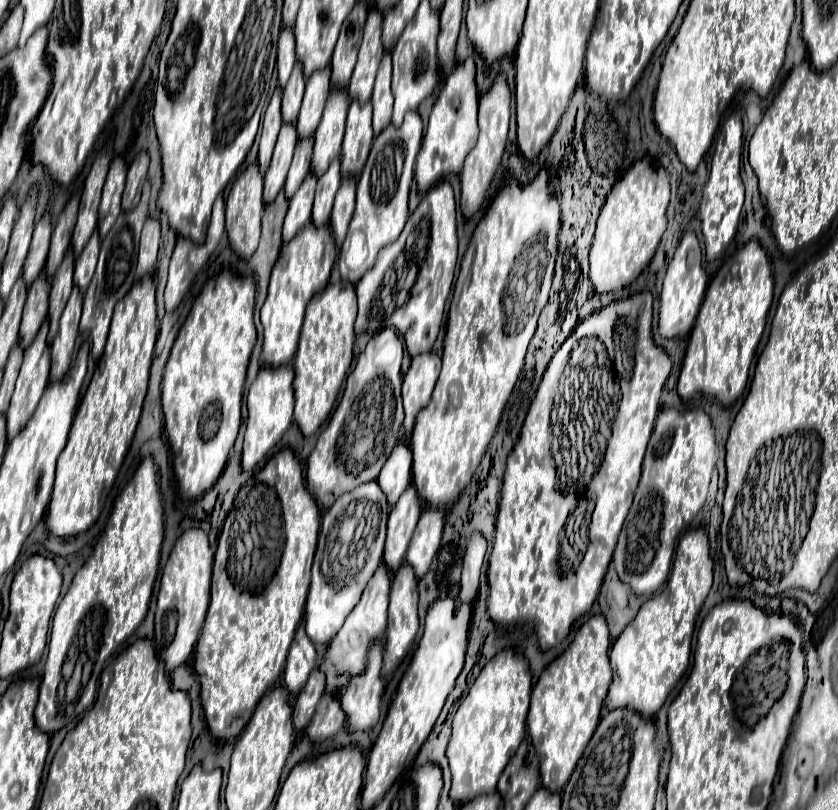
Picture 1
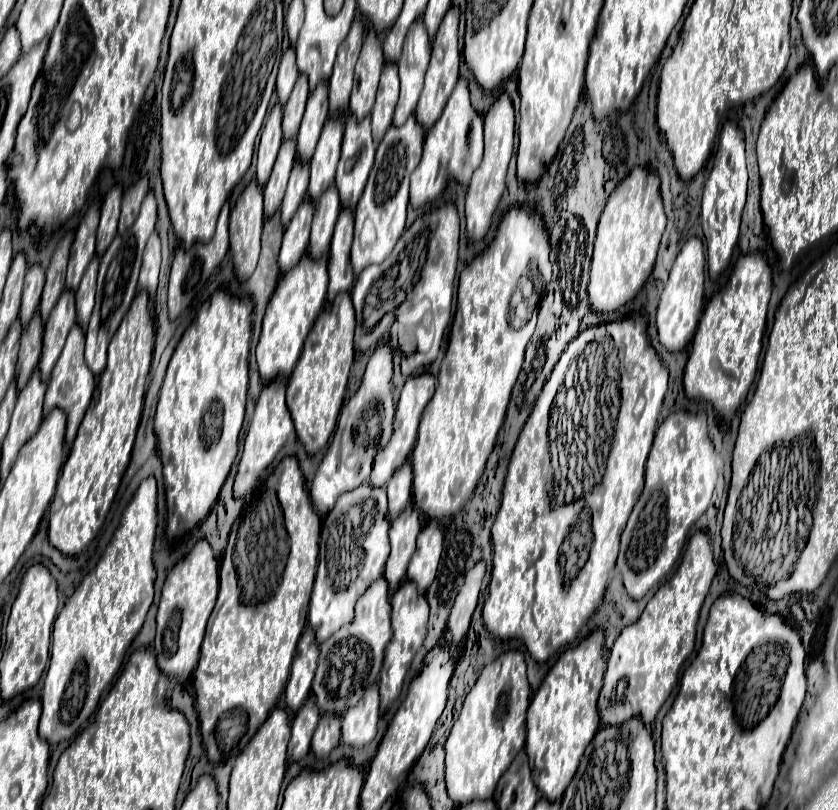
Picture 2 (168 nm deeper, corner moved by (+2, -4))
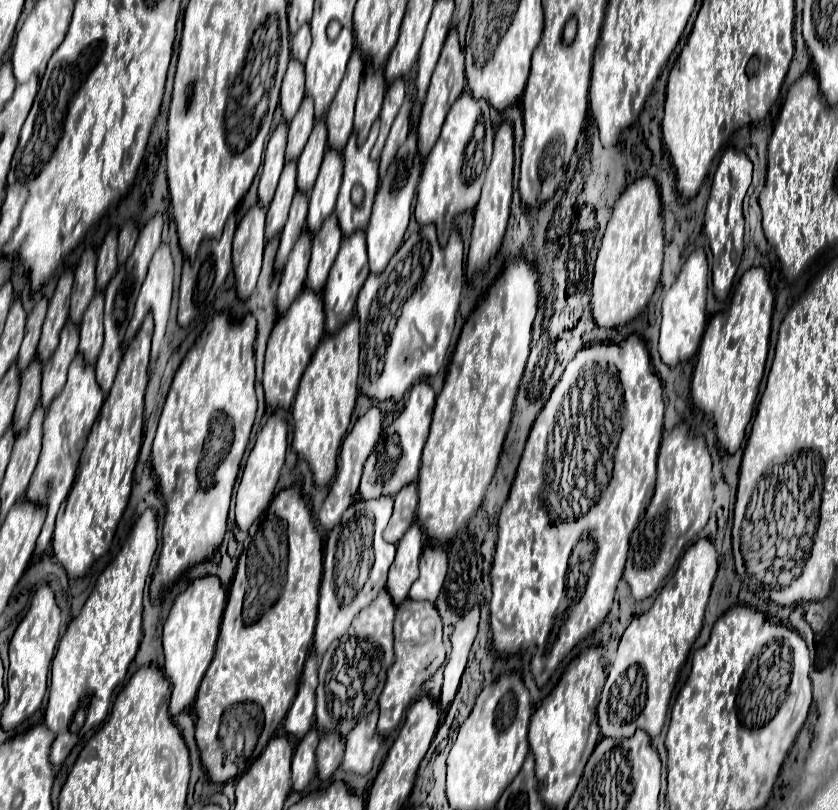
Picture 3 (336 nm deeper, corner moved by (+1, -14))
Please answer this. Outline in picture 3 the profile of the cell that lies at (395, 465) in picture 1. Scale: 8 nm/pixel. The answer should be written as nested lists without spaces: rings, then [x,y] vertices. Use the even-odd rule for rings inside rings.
[[[409,484],[395,496],[395,510],[385,530],[385,540],[389,540],[391,544],[397,544],[401,540],[401,536],[415,520],[415,508],[417,508],[417,486]]]

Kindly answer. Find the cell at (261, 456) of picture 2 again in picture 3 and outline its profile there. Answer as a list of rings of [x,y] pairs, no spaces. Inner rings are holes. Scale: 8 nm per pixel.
[[[277,412],[267,420],[263,430],[257,434],[257,442],[255,442],[247,462],[245,462],[243,478],[241,478],[241,484],[237,488],[235,516],[237,516],[237,526],[243,532],[247,532],[251,528],[251,524],[269,508],[277,480],[279,480],[279,472],[281,472],[283,462],[285,462],[285,450],[287,450],[287,422]]]

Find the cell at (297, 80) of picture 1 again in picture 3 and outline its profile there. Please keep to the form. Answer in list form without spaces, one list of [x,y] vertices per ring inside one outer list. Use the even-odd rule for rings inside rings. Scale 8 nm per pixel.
[[[305,96],[297,116],[289,124],[289,140],[287,140],[287,160],[297,160],[307,144],[307,138],[313,130],[315,114],[313,114],[313,98]]]

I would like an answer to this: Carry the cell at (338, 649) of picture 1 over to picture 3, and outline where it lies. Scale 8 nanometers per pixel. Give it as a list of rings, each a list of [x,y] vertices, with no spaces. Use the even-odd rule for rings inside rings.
[[[387,590],[363,608],[347,634],[337,638],[323,656],[319,666],[319,686],[317,686],[317,728],[327,732],[337,732],[347,736],[357,720],[377,708],[379,694],[385,686],[385,676],[389,664],[393,664],[393,618],[395,606]],[[337,682],[345,688],[337,688]]]

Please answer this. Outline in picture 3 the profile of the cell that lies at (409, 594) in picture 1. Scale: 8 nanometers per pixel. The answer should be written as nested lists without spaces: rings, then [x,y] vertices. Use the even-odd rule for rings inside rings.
[[[407,598],[397,606],[395,616],[395,662],[387,670],[387,682],[379,696],[379,722],[377,734],[389,736],[403,720],[405,710],[417,700],[421,686],[433,678],[437,668],[445,662],[445,644],[443,644],[443,622],[431,602],[417,602]]]

